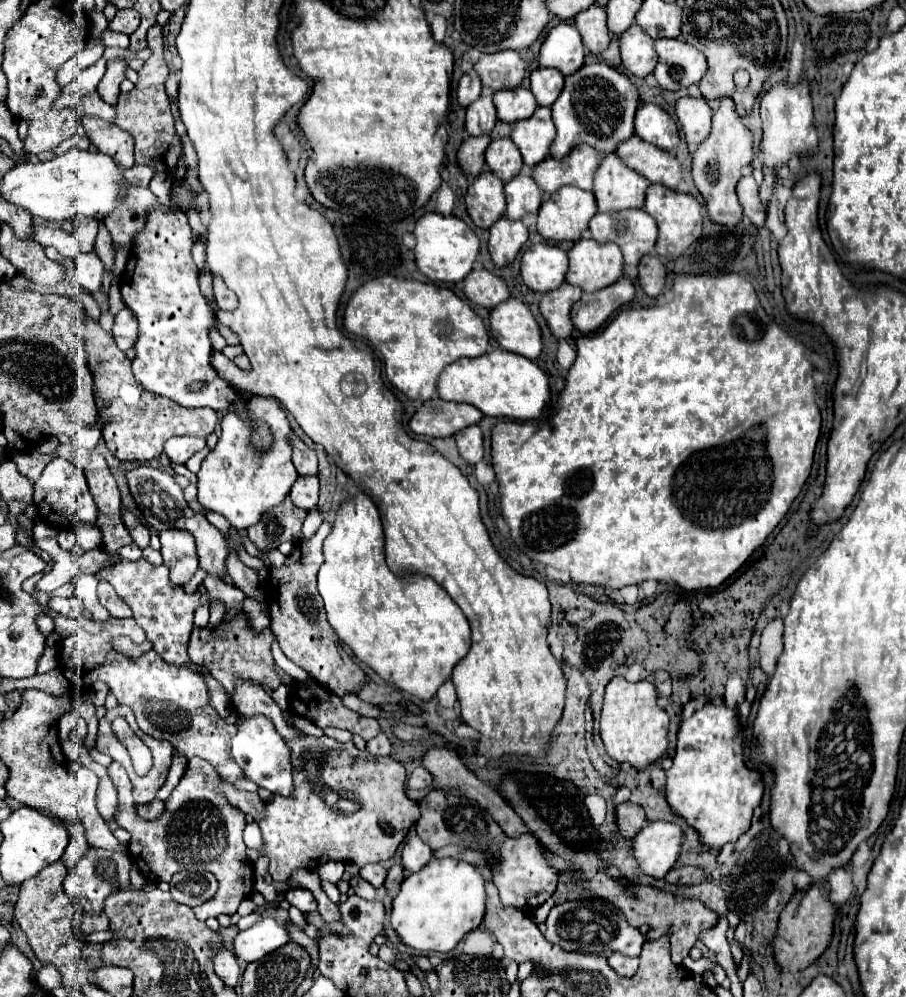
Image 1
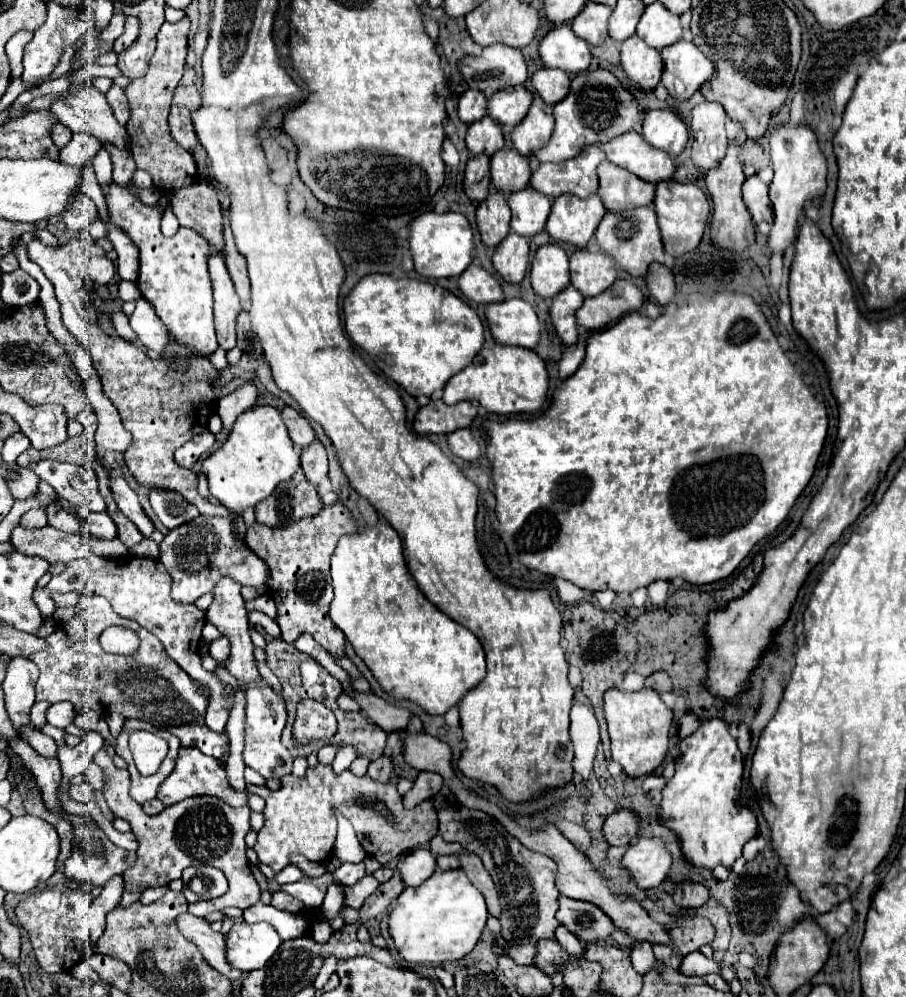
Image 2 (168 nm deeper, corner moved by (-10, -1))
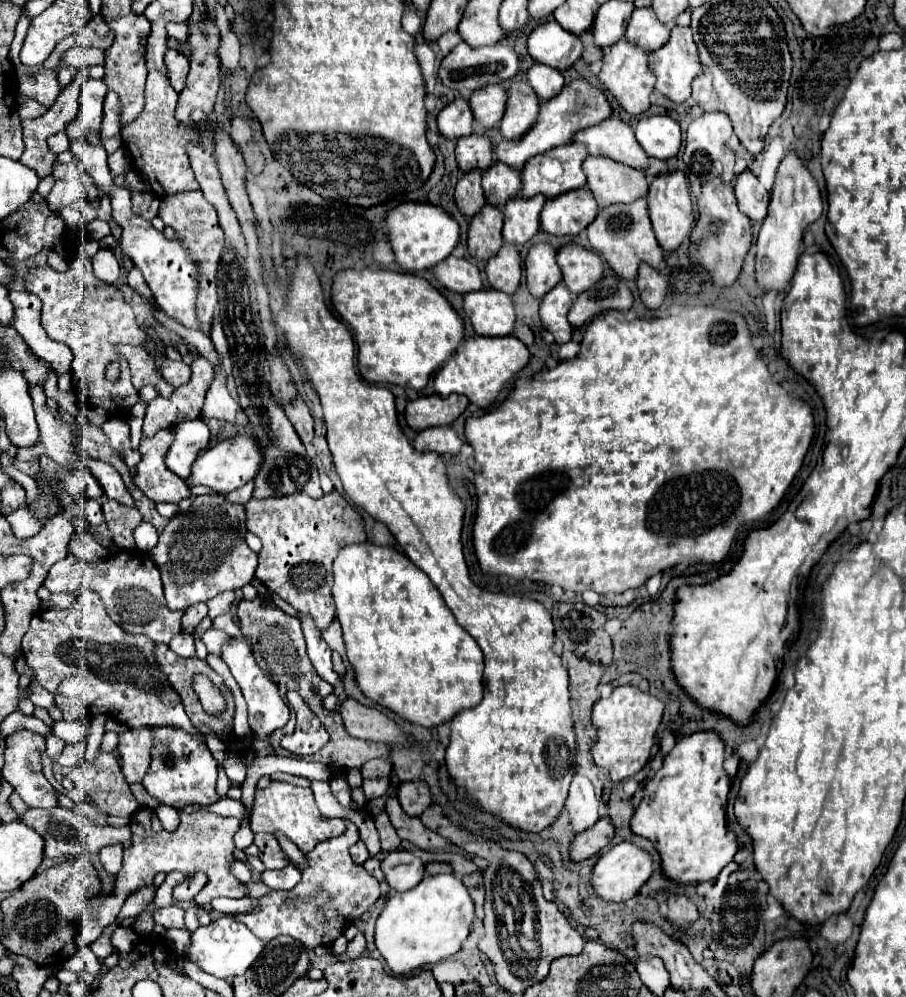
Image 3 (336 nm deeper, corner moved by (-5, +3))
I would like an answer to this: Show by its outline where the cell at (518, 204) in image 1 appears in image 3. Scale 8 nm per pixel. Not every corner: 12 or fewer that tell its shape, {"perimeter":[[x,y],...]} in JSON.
{"perimeter":[[545,198],[505,204],[503,240],[523,246],[539,230]]}

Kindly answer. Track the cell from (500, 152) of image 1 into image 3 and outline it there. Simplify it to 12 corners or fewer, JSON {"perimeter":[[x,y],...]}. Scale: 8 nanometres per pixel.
{"perimeter":[[503,162],[483,172],[489,204],[503,208],[521,190],[521,174]]}

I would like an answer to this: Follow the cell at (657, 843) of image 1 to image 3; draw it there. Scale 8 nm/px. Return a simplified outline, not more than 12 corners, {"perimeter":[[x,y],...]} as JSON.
{"perimeter":[[629,842],[599,856],[595,896],[625,902],[649,880],[653,858]]}

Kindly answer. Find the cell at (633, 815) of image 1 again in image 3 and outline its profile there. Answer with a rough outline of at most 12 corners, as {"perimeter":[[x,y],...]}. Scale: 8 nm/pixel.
{"perimeter":[[601,818],[573,836],[569,858],[587,860],[607,848],[613,824]]}

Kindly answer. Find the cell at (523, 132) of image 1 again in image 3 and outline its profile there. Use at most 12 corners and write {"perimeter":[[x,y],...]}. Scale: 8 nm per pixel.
{"perimeter":[[527,82],[507,86],[501,134],[521,138],[537,120],[539,98]]}

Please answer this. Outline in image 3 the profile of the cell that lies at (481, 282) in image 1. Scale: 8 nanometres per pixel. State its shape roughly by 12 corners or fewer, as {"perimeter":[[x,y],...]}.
{"perimeter":[[453,254],[433,268],[443,288],[483,290],[477,266]]}

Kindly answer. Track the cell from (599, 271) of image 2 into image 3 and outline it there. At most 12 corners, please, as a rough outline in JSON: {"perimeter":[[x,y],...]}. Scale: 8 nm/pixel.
{"perimeter":[[577,244],[557,250],[557,264],[571,294],[603,278],[597,252]]}

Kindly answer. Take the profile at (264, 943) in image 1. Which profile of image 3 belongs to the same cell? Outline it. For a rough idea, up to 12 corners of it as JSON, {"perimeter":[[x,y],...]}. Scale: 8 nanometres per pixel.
{"perimeter":[[235,916],[191,934],[185,956],[231,980],[247,972],[265,942]]}

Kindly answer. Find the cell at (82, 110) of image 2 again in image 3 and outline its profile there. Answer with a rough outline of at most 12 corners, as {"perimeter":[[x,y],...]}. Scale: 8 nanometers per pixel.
{"perimeter":[[53,70],[19,76],[19,94],[51,106],[61,88]]}

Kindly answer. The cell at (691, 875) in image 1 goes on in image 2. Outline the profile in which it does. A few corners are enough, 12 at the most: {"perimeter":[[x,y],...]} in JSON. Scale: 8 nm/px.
{"perimeter":[[696,882],[678,884],[678,906],[702,906],[710,898],[708,888]]}

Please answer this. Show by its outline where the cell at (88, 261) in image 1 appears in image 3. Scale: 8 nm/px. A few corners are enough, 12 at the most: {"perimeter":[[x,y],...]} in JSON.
{"perimeter":[[111,250],[93,256],[93,272],[101,282],[119,278],[119,262]]}

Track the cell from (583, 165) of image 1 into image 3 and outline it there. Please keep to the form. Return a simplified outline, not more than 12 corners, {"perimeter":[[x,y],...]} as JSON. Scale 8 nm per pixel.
{"perimeter":[[585,146],[529,158],[521,196],[555,198],[585,186]]}

